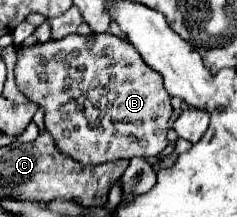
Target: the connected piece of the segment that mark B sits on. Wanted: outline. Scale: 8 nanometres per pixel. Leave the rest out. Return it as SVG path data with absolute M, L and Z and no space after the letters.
M112 33L72 35L60 41L50 39L32 47L18 47L16 85L28 101L44 109L44 127L60 153L82 165L102 165L114 159L132 157L148 159L160 155L168 147L166 135L170 129L172 105L162 85L162 77L140 59L140 53L128 41Z

